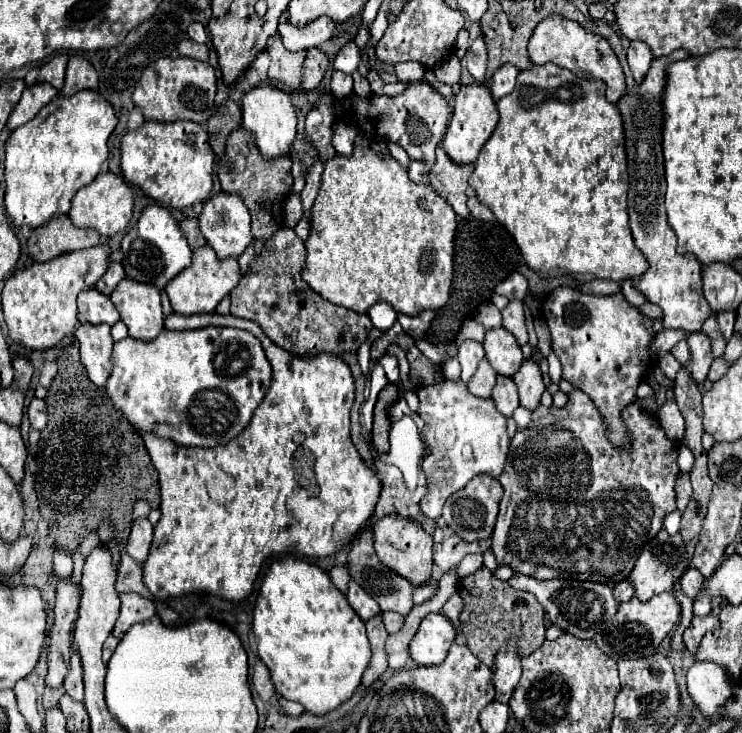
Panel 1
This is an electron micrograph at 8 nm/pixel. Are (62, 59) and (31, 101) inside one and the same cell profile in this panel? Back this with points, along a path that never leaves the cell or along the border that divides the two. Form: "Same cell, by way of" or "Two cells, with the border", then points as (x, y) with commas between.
Two cells, with the border (25, 86), (32, 86), (36, 83), (47, 83), (53, 85), (54, 89), (57, 89), (59, 92)

